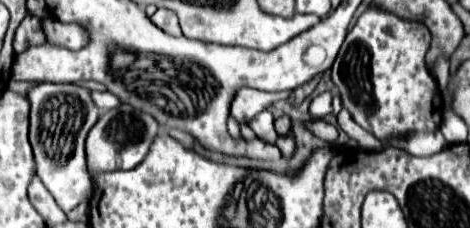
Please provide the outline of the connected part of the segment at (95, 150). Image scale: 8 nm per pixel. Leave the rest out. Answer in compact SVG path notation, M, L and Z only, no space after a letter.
M120 104L114 110L108 110L100 116L98 124L90 130L86 138L86 158L90 172L114 172L114 170L132 170L148 154L154 138L158 136L158 122L154 116L140 112L128 104Z

